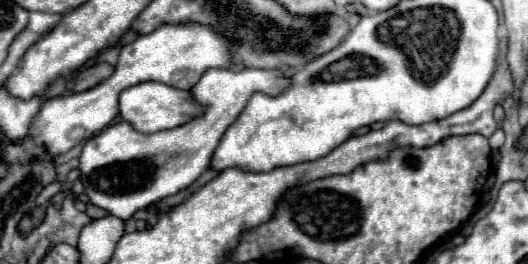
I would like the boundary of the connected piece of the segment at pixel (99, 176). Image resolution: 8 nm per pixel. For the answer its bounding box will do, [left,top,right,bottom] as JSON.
[79,70,289,220]

